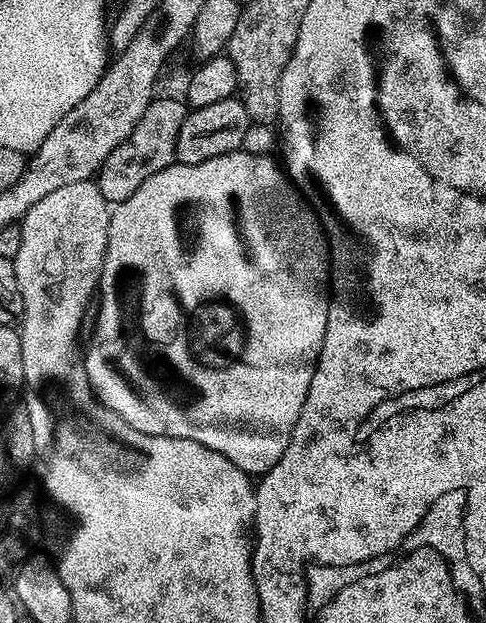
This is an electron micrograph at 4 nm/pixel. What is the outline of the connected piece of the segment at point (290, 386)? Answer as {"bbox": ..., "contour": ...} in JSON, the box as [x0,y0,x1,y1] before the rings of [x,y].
{"bbox":[83,149,331,476],"contour":[[[242,149],[229,152],[225,156],[213,156],[213,160],[204,160],[201,164],[176,162],[169,168],[161,168],[161,172],[155,173],[154,176],[149,176],[149,180],[145,180],[145,184],[141,184],[141,188],[137,188],[137,192],[133,192],[133,196],[129,196],[129,200],[118,203],[112,209],[103,270],[99,273],[97,293],[100,298],[100,312],[97,313],[95,328],[89,335],[91,347],[86,347],[83,359],[89,376],[89,384],[91,389],[94,390],[96,398],[102,402],[105,408],[117,412],[117,416],[121,416],[121,420],[125,420],[125,424],[133,424],[133,428],[137,428],[137,432],[149,432],[149,436],[173,436],[181,440],[197,440],[197,444],[205,444],[205,448],[213,448],[213,452],[221,452],[221,456],[233,460],[233,464],[237,464],[237,468],[241,468],[252,476],[266,474],[268,470],[273,468],[273,464],[277,464],[277,460],[281,460],[281,456],[285,456],[285,448],[289,448],[291,433],[301,416],[301,408],[305,408],[305,396],[309,396],[309,384],[313,384],[313,372],[319,363],[319,353],[321,352],[321,344],[325,340],[325,328],[327,327],[329,304],[331,303],[329,293],[331,280],[329,242],[325,237],[324,227],[321,222],[315,219],[315,214],[307,207],[306,200],[299,195],[302,193],[297,189],[295,183],[288,178],[286,169],[276,159],[275,163],[273,159],[274,157],[271,154],[253,155]]]}

